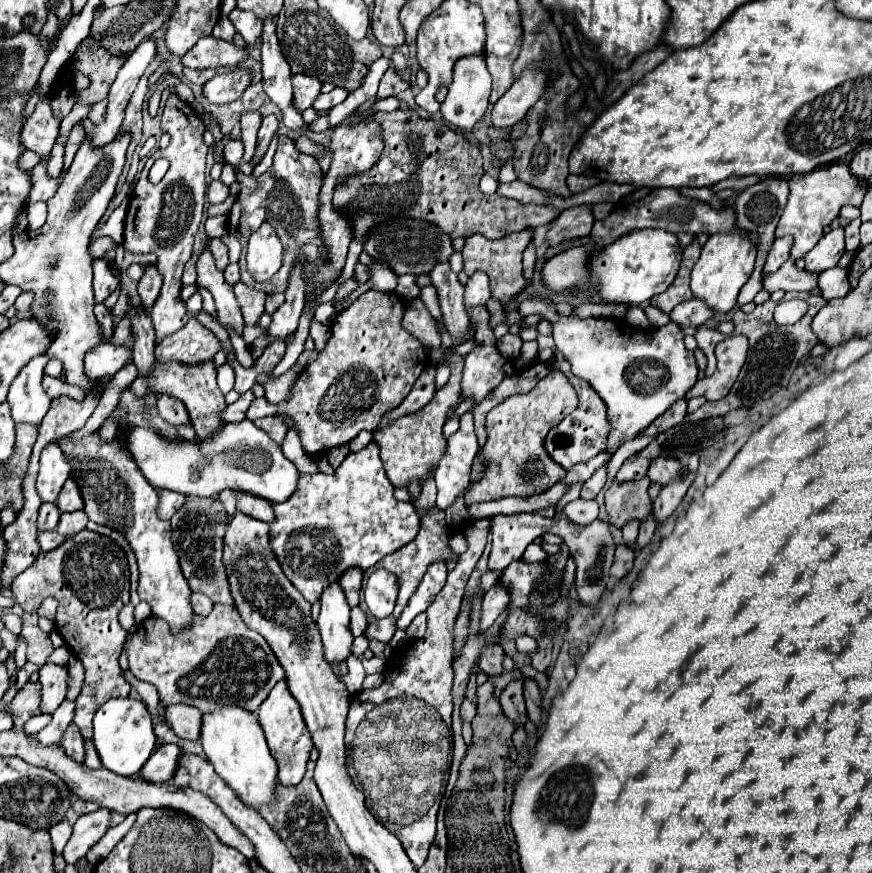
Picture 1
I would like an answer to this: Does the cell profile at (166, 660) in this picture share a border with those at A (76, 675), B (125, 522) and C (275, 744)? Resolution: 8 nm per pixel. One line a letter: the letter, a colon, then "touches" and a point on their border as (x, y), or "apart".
A: apart
B: touches (169, 626)
C: touches (268, 693)

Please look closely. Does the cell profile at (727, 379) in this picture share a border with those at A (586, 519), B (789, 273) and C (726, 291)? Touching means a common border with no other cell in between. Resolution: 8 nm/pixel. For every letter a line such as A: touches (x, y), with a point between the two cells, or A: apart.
A: apart
B: apart
C: apart

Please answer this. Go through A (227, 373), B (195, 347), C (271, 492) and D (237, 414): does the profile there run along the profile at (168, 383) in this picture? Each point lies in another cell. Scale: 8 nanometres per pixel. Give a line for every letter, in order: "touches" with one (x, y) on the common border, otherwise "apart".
A: touches (217, 383)
B: touches (183, 363)
C: touches (213, 434)
D: touches (222, 414)

